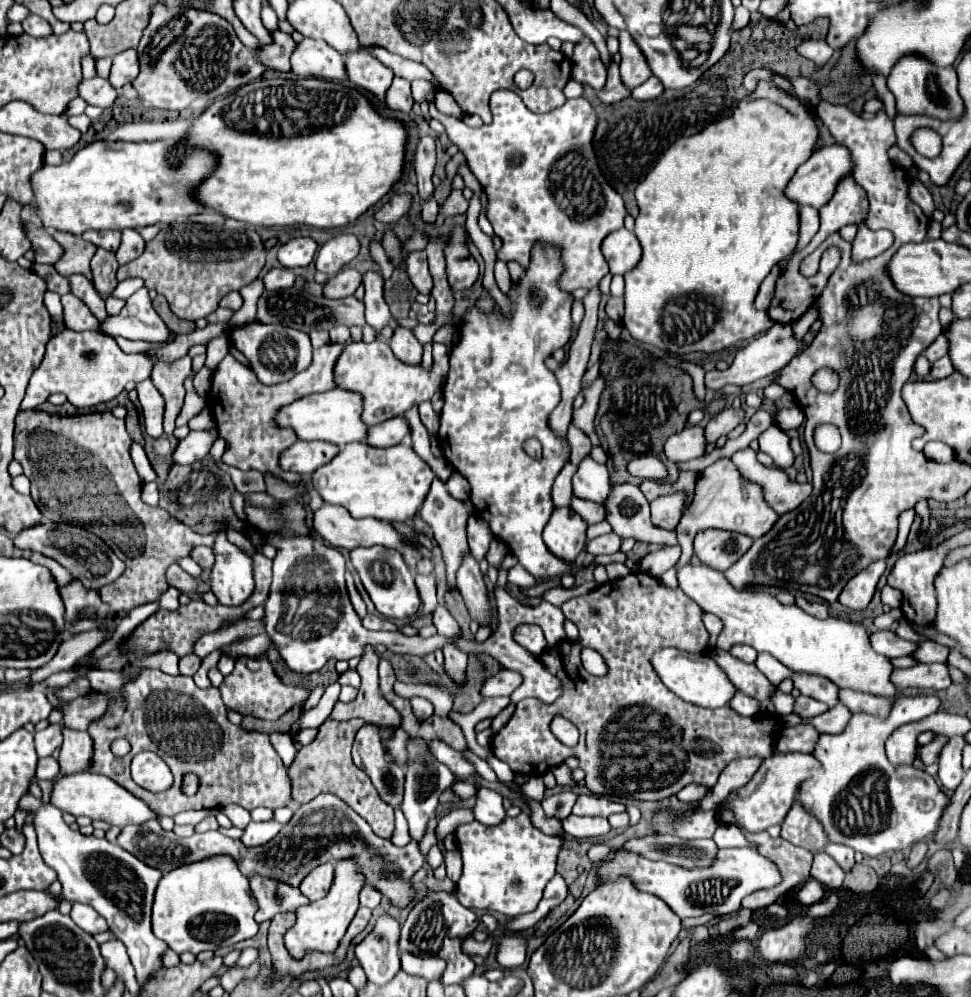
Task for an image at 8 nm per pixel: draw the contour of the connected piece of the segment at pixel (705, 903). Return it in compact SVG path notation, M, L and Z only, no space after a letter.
M747 847L719 849L717 857L713 859L713 865L697 867L697 869L681 869L679 865L669 865L665 861L649 861L629 851L617 849L613 859L599 863L597 875L601 879L599 885L607 881L617 881L619 877L629 877L635 889L659 897L681 919L701 917L705 913L715 913L717 917L731 915L741 909L741 901L749 893L757 889L767 889L779 883L777 867L769 859L765 859L763 855Z

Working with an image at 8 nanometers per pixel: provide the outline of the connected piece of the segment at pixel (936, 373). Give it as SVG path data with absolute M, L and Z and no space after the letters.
M941 357L931 367L931 377L933 379L943 379L943 377L949 377L951 373L955 373L955 369L953 369L953 363L949 361L949 357Z

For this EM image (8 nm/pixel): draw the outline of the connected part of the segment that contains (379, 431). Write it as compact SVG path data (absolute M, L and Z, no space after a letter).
M393 417L389 421L383 421L381 425L369 427L367 443L375 447L393 447L393 445L399 445L403 439L407 439L409 433L411 429L405 417Z

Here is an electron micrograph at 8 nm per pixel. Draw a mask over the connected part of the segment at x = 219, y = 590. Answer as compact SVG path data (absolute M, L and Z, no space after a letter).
M219 533L213 551L217 561L209 579L211 591L221 605L241 605L255 589L251 557L231 545L225 533Z

